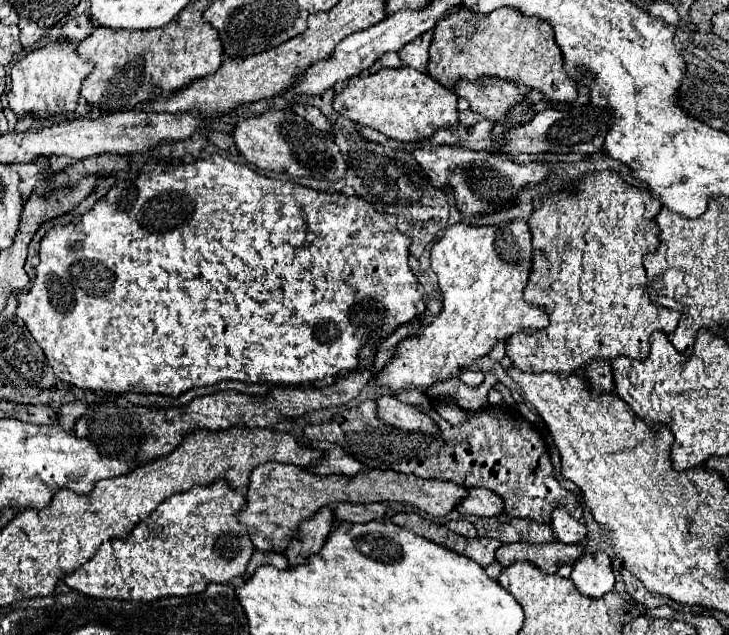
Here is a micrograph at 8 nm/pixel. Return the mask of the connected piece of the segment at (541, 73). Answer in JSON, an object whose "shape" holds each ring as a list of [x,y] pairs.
{"shape":[[[511,7],[495,9],[489,15],[477,15],[469,9],[449,13],[449,17],[435,27],[425,73],[451,91],[461,79],[479,83],[483,77],[495,77],[519,81],[529,89],[541,91],[551,101],[563,103],[577,99],[577,83],[573,83],[563,69],[563,57],[553,41],[553,29],[547,21],[523,17]]]}

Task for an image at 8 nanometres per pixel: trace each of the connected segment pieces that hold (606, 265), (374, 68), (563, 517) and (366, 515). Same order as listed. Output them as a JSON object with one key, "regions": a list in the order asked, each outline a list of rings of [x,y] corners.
{"regions":[[[[597,171],[583,179],[575,193],[553,193],[535,203],[535,211],[529,219],[529,229],[533,233],[533,269],[525,287],[525,301],[545,309],[549,327],[533,335],[517,333],[507,339],[505,349],[513,367],[525,373],[551,371],[559,377],[569,377],[583,369],[589,359],[611,361],[621,355],[647,359],[651,333],[663,331],[671,335],[677,329],[679,313],[649,301],[643,267],[643,257],[659,247],[659,229],[651,225],[659,211],[659,199],[651,197],[647,189],[625,185],[615,171]]],[[[385,53],[379,61],[375,61],[373,65],[371,65],[371,73],[377,73],[377,71],[381,71],[381,69],[385,69],[385,67],[393,67],[393,69],[397,69],[397,67],[403,67],[403,61],[401,61],[401,57],[397,55],[397,53]]],[[[563,507],[553,509],[551,531],[553,531],[557,541],[571,543],[571,545],[573,543],[581,543],[585,539],[585,533],[587,533],[587,529],[577,519],[573,519]]],[[[339,503],[333,513],[335,513],[335,521],[351,521],[351,523],[369,523],[369,521],[377,521],[385,515],[387,505],[385,503],[369,503],[369,505],[361,505],[361,503]]]]}

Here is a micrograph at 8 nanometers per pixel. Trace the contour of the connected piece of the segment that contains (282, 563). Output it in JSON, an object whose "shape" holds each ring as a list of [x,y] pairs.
{"shape":[[[253,553],[251,561],[249,561],[249,567],[247,567],[247,573],[243,575],[243,579],[251,579],[251,575],[255,573],[255,569],[259,565],[273,565],[277,569],[287,569],[287,561],[285,561],[285,555],[279,555],[279,553]]]}

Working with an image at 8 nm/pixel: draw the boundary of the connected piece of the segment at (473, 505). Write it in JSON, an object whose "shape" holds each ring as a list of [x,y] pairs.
{"shape":[[[469,489],[469,495],[457,505],[461,515],[477,515],[477,517],[497,517],[503,515],[503,501],[497,493],[489,489]]]}

